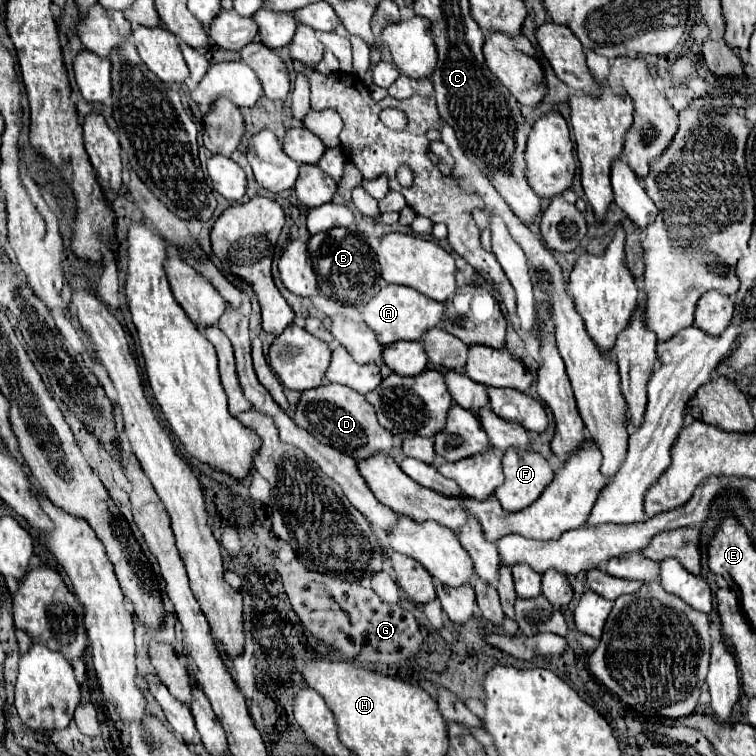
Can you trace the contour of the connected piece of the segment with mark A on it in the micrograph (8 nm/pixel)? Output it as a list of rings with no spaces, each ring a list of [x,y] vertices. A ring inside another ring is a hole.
[[[387,285],[383,287],[361,311],[363,321],[375,331],[381,345],[395,343],[399,339],[417,341],[429,327],[439,327],[443,319],[443,303],[437,303],[419,291],[413,291],[405,285]]]

